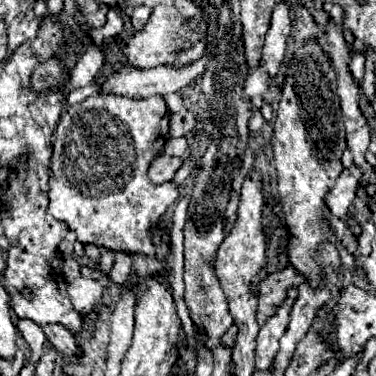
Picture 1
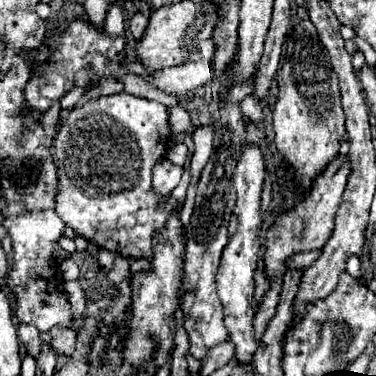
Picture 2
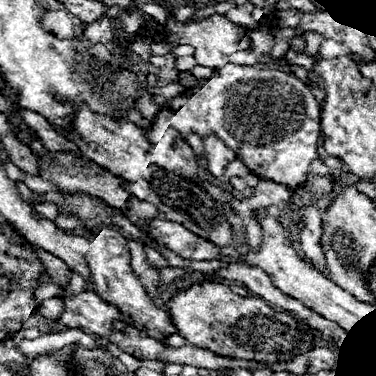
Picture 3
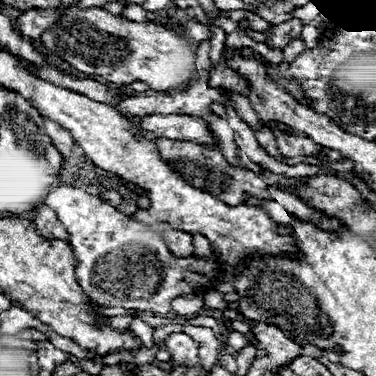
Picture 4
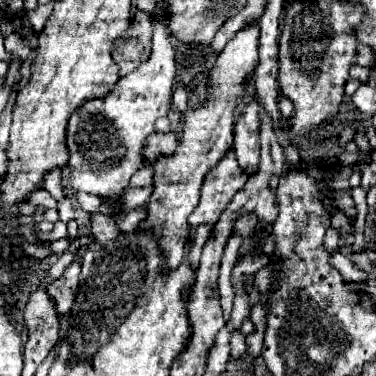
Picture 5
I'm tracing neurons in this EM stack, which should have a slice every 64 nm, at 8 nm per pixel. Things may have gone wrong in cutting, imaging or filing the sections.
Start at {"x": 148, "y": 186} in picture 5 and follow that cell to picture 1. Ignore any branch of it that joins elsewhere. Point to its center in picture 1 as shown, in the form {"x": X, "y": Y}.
{"x": 161, "y": 171}

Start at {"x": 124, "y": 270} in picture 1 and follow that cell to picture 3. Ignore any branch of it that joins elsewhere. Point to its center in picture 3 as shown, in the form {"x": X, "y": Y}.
{"x": 147, "y": 109}

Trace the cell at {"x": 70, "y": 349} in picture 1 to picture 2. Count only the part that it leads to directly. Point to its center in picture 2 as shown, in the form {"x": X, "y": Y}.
{"x": 64, "y": 340}

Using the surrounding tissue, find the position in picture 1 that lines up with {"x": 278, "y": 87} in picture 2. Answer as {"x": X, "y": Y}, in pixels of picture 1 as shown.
{"x": 279, "y": 96}

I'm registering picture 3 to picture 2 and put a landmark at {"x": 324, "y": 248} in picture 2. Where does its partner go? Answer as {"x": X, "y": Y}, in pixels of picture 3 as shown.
{"x": 82, "y": 286}

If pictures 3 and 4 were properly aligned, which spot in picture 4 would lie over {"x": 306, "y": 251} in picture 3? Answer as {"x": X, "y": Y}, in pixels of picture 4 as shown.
{"x": 72, "y": 139}

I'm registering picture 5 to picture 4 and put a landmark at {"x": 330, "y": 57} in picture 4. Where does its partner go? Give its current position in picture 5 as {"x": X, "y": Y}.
{"x": 342, "y": 304}

